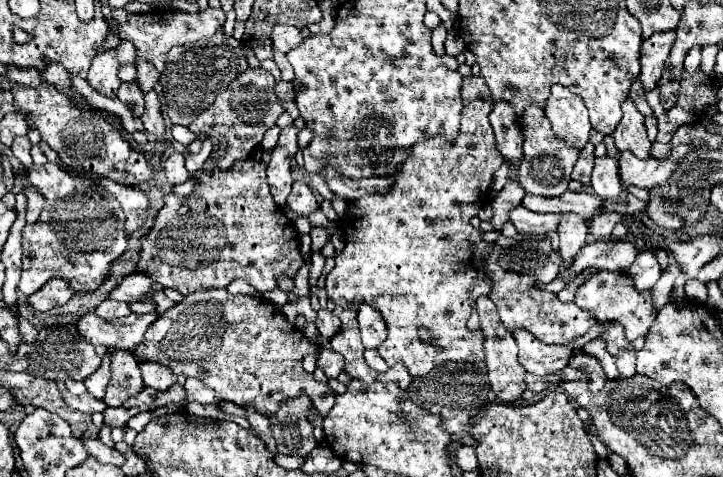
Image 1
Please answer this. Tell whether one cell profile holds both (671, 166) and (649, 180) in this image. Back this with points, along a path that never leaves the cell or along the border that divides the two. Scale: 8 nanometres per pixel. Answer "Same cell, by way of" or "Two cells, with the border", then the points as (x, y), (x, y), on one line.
Same cell, by way of (660, 173)

